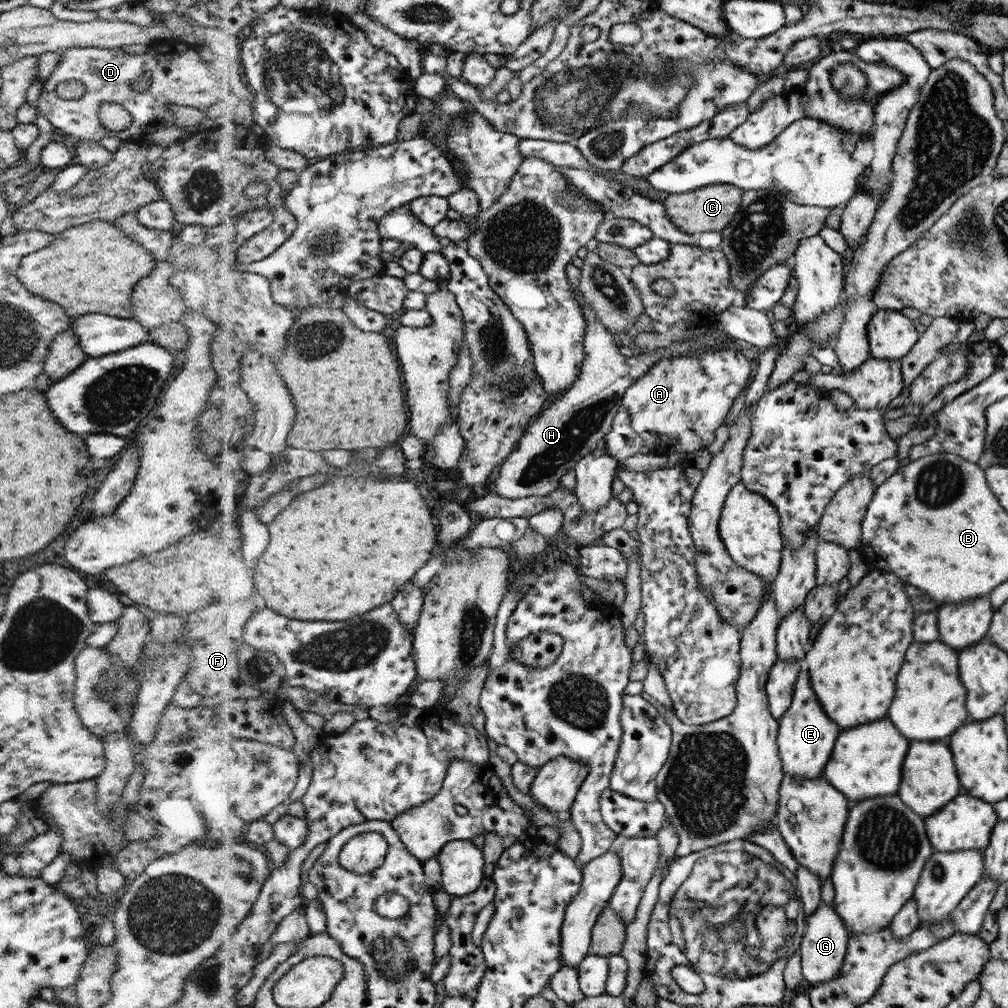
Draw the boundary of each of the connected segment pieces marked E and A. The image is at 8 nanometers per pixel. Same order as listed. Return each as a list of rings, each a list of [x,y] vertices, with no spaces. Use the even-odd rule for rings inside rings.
[[[801,661],[800,674],[794,683],[794,695],[792,706],[778,720],[780,730],[777,734],[777,745],[780,749],[781,766],[786,775],[801,776],[805,779],[822,778],[824,766],[828,766],[833,756],[834,742],[840,732],[840,725],[836,724],[825,710],[821,701],[817,699],[817,693],[812,687],[809,676],[809,667],[805,661]]]
[[[734,349],[662,359],[625,391],[621,404],[631,414],[633,428],[655,454],[697,452],[713,443],[714,432],[730,406],[748,389],[750,374],[752,364],[743,351]]]

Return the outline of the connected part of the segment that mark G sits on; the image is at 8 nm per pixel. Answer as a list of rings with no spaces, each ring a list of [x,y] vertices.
[[[823,904],[805,922],[805,934],[800,946],[801,972],[804,980],[807,980],[811,986],[836,980],[841,975],[849,951],[848,932],[844,928],[844,922],[838,916],[837,909]]]

